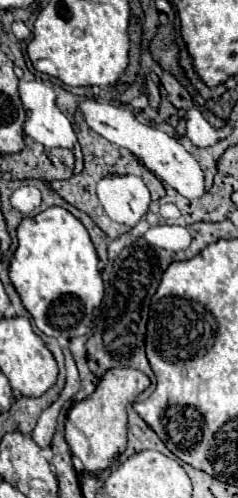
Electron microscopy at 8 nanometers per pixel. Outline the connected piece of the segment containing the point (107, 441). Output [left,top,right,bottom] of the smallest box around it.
[65,368,149,474]

